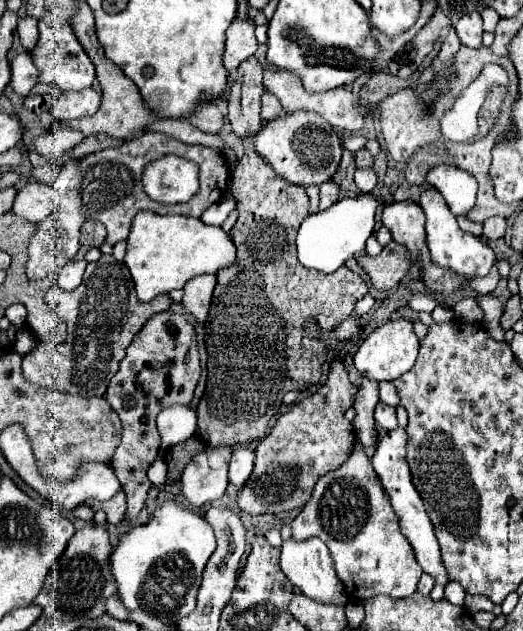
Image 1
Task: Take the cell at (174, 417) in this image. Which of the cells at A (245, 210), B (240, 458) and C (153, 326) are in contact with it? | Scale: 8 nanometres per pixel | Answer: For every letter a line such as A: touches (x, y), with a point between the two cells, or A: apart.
A: touches (196, 423)
B: apart
C: touches (156, 421)

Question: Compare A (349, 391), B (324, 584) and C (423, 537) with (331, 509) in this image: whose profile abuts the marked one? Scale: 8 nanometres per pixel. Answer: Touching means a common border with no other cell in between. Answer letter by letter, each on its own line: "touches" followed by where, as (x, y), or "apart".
A: touches (325, 474)
B: touches (331, 559)
C: touches (396, 514)

